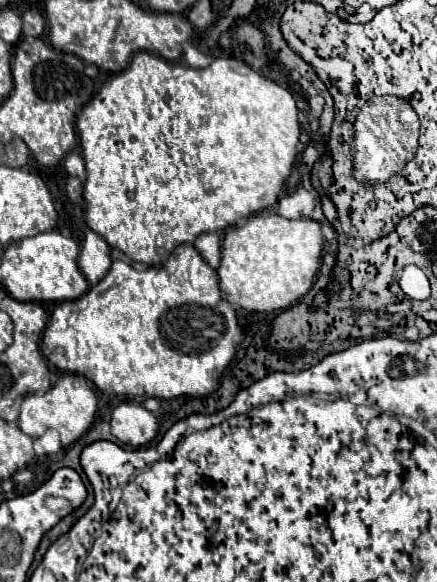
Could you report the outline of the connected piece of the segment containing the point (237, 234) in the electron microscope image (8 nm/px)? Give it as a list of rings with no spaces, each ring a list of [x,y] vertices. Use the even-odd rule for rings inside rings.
[[[273,212],[255,214],[243,226],[231,226],[225,232],[221,266],[217,270],[221,298],[249,312],[287,308],[311,290],[321,266],[321,248],[323,234],[319,222],[311,218],[287,220]]]

